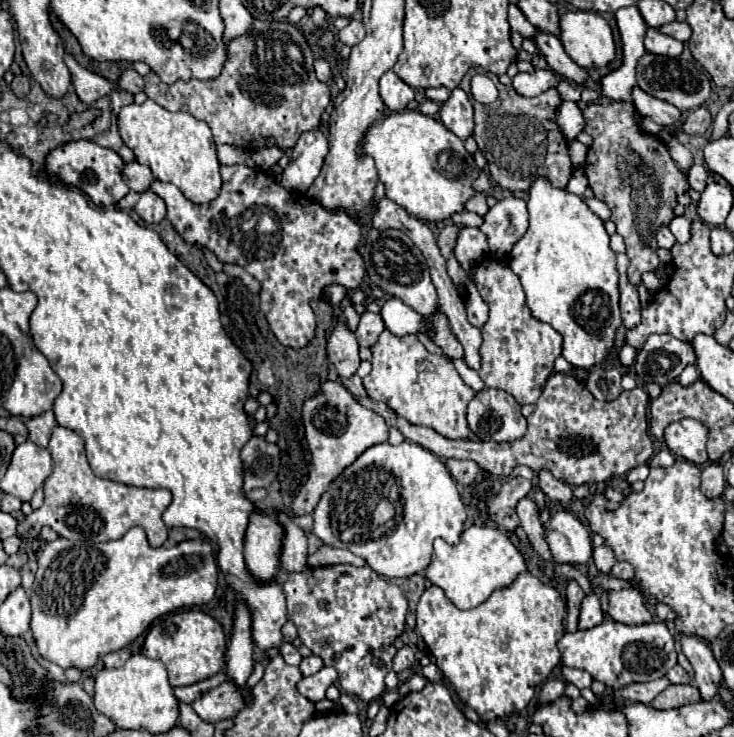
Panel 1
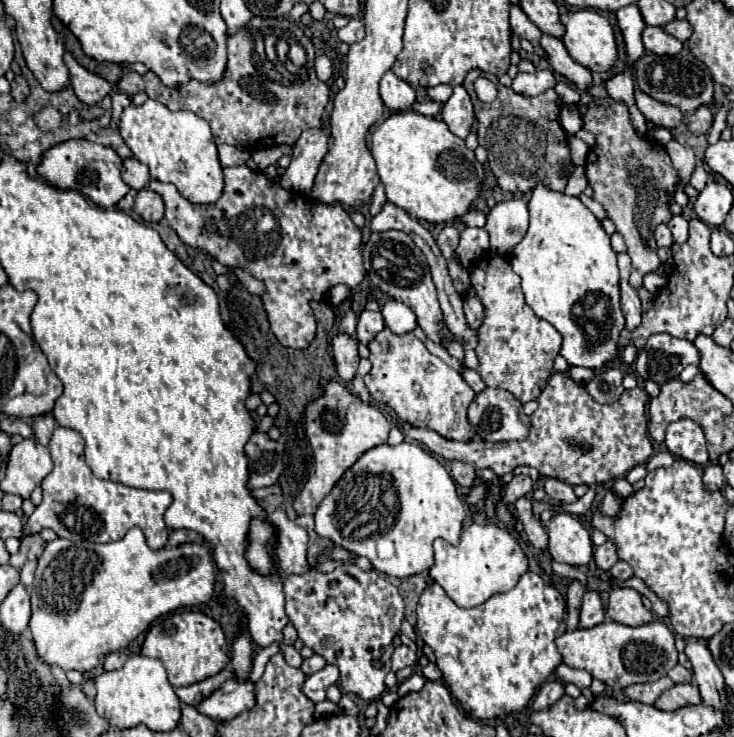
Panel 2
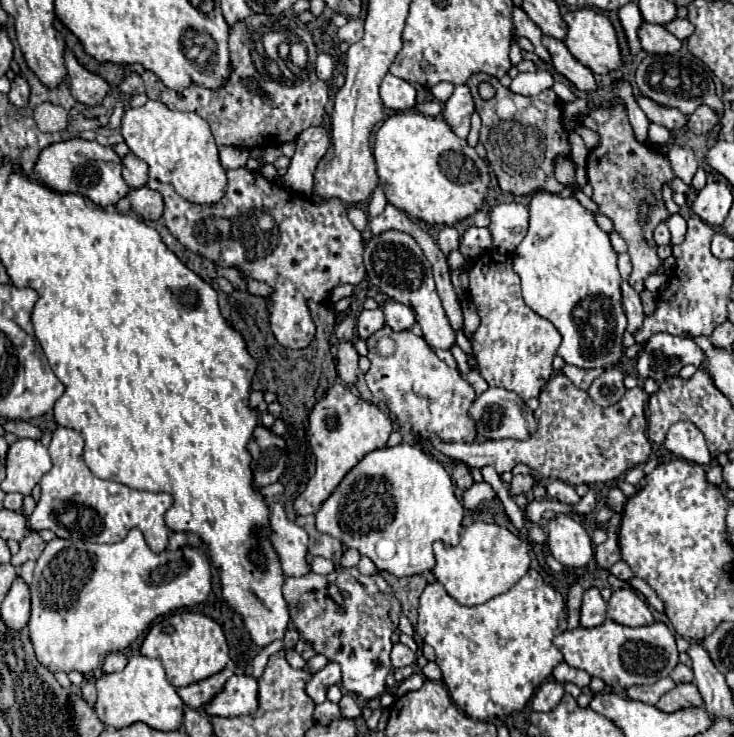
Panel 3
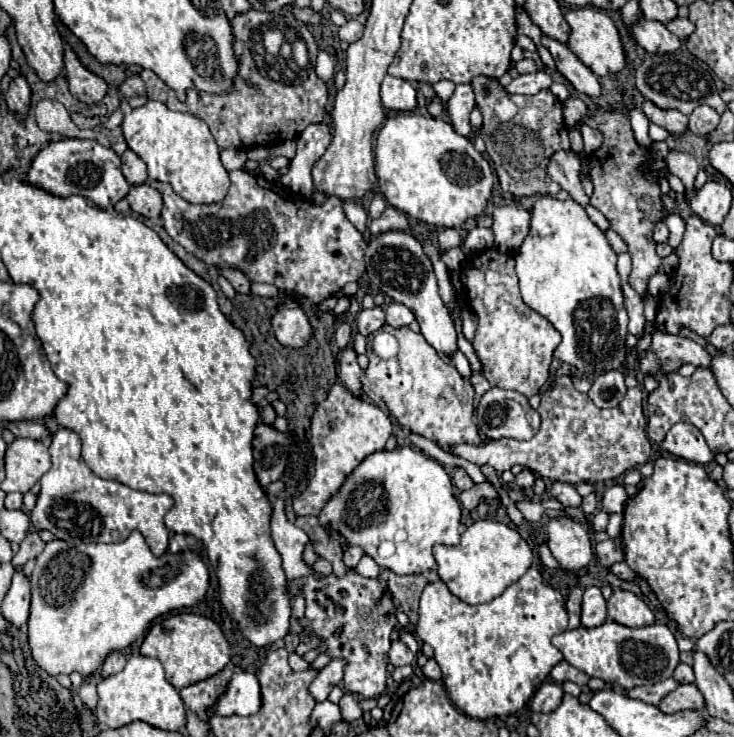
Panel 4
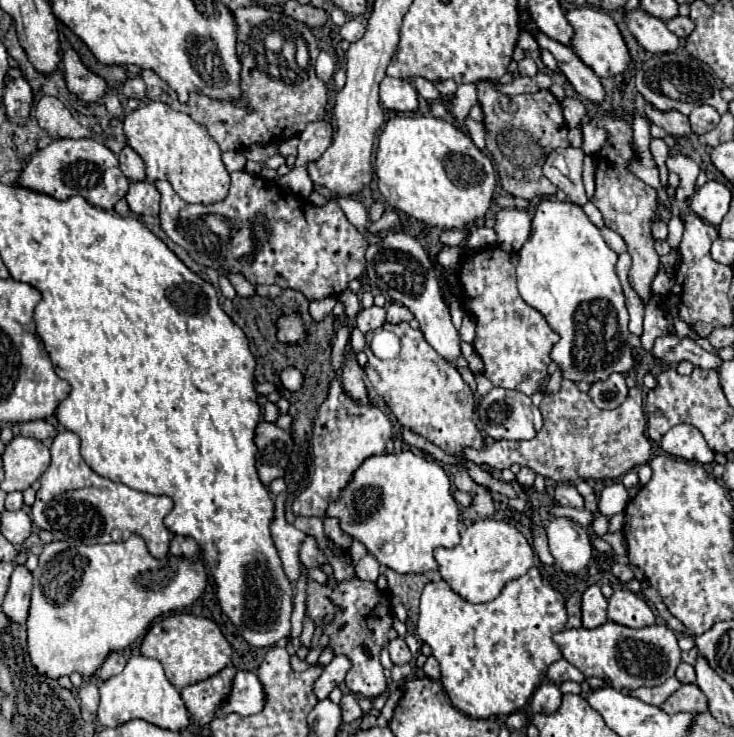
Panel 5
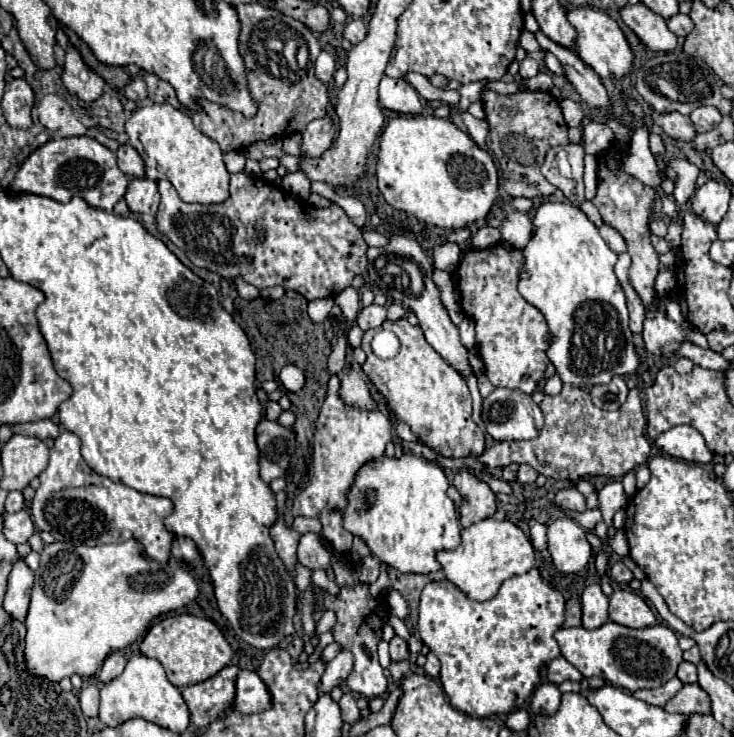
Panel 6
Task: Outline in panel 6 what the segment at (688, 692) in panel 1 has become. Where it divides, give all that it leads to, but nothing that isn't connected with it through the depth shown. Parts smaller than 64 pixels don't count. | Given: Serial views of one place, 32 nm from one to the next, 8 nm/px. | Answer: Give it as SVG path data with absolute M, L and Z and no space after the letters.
M684 684L682 690L664 704L664 710L670 714L708 714L710 698L698 684Z

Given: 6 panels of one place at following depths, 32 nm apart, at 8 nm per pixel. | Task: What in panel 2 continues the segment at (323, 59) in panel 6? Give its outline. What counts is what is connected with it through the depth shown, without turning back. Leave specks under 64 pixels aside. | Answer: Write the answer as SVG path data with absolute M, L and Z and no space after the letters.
M318 56L318 58L316 58L316 66L314 66L314 68L316 68L318 78L320 78L320 80L324 80L324 82L332 76L332 64L330 64L330 60L328 60L326 56Z

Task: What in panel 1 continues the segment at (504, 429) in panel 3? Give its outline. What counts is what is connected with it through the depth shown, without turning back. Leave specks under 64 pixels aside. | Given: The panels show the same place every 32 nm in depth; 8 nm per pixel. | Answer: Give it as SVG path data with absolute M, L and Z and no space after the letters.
M484 388L468 404L468 426L482 442L506 442L524 436L520 404L502 390Z

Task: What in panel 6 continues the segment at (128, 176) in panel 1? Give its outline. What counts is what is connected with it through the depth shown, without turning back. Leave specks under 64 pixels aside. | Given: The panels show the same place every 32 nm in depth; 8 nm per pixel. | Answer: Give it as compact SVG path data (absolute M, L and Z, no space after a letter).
M130 144L120 146L116 156L118 156L118 168L126 176L130 176L130 178L144 178L144 162L142 162L140 154Z

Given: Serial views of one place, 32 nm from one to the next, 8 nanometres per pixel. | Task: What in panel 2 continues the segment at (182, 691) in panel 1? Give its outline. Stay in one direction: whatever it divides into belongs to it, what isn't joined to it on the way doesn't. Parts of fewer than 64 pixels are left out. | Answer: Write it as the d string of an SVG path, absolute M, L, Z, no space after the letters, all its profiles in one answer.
M198 684L184 686L184 688L176 688L176 696L178 696L184 704L196 704L196 702L202 700L202 692L200 692Z

